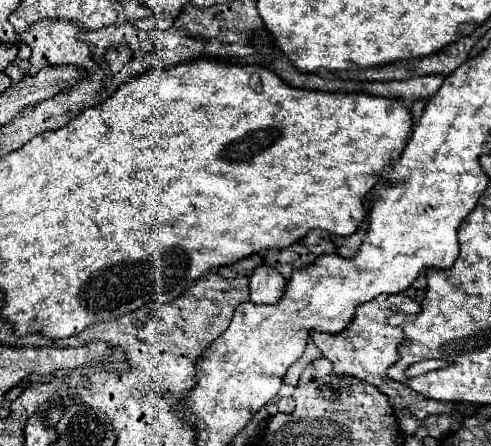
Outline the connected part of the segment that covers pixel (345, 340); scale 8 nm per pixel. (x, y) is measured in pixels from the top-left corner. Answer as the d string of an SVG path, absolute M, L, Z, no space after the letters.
M404 293L398 295L380 295L370 303L364 303L354 317L354 323L344 331L345 335L329 335L320 332L311 332L310 337L316 343L316 347L322 351L326 359L332 361L334 373L340 377L356 377L358 381L368 381L376 385L384 395L390 399L390 407L398 409L404 407L408 409L416 419L424 421L428 415L452 415L448 403L430 403L430 399L422 399L422 395L406 395L406 385L396 383L388 377L388 367L392 367L398 359L398 345L405 341L405 335L402 329L390 329L388 327L388 317L394 313L418 313L420 305L414 303L410 297Z

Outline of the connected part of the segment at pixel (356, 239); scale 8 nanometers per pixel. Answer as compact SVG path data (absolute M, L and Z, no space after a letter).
M358 229L354 235L348 235L348 237L330 235L330 239L332 239L332 243L336 245L336 253L338 253L338 255L342 255L342 257L352 257L354 251L358 251L364 233L366 233L364 229Z

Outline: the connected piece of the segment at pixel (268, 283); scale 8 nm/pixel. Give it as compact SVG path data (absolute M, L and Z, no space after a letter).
M270 265L256 267L250 275L250 301L254 303L272 303L284 293L286 279Z

